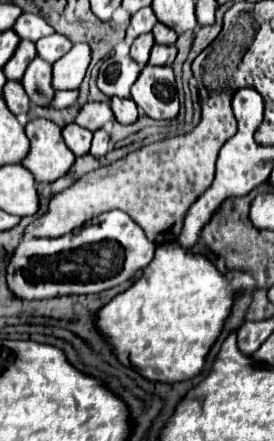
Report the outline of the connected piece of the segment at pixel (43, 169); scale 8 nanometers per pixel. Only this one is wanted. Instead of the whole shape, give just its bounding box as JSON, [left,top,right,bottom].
[22,119,76,183]

